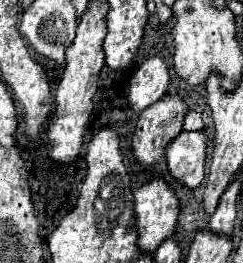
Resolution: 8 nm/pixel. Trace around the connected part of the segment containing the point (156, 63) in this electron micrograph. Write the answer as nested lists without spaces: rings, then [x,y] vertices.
[[[151,56],[139,64],[129,78],[127,102],[139,114],[149,104],[157,102],[171,82],[171,70],[161,56]]]

